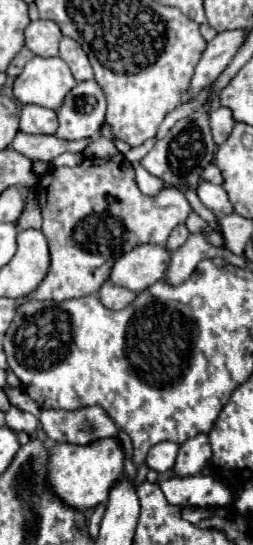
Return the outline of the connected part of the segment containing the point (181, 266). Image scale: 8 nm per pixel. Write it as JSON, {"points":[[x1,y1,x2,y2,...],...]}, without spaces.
{"points":[[203,234,189,236,189,240,171,254,171,260,165,270,165,282,169,286,183,284,185,280,189,280,189,276,203,258,215,258,215,256,217,248,213,248]]}

